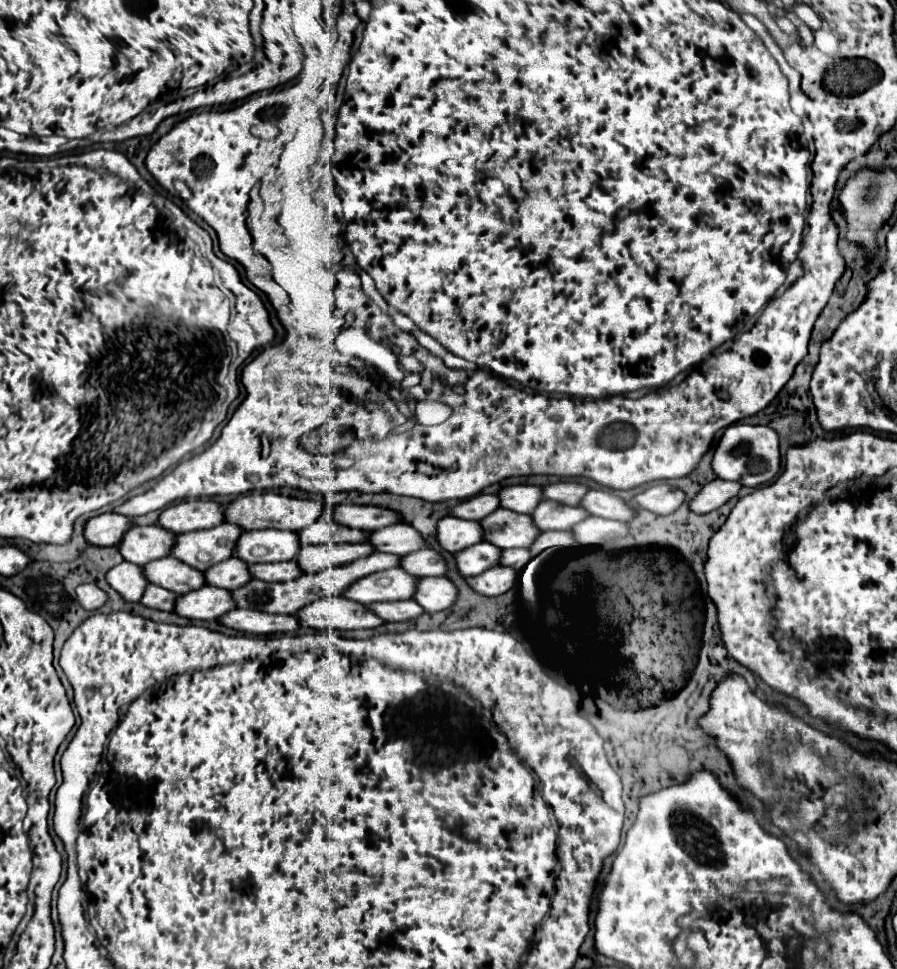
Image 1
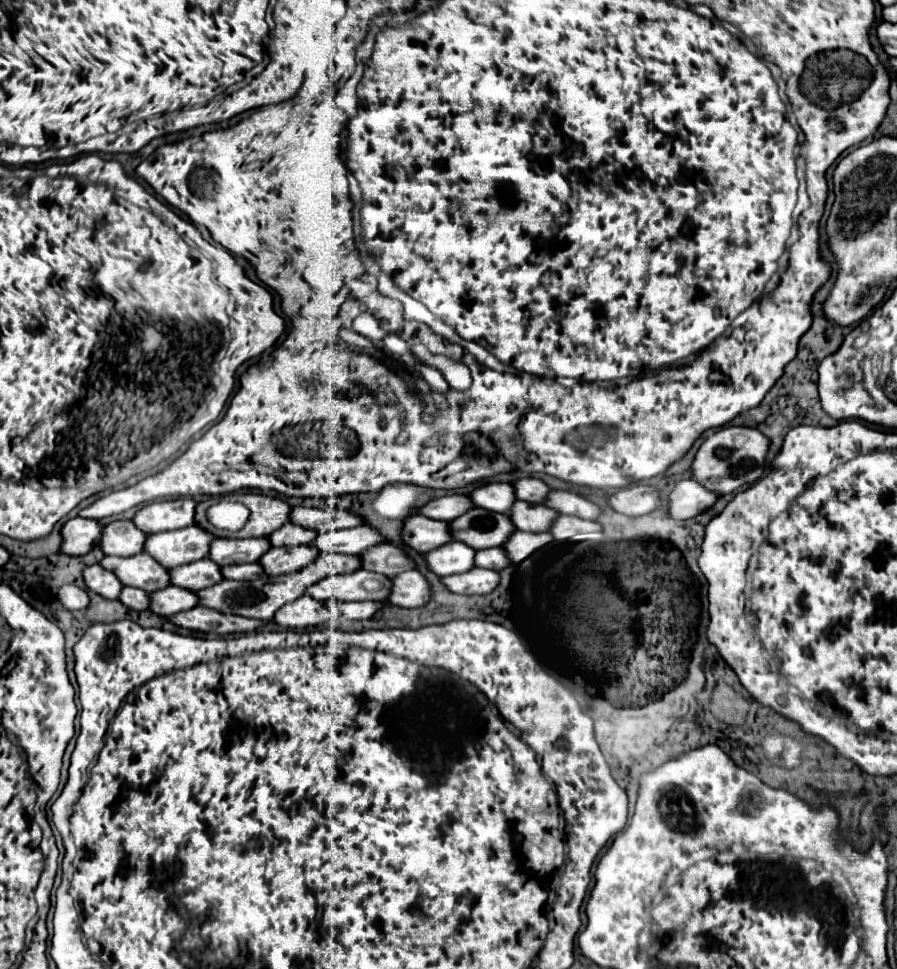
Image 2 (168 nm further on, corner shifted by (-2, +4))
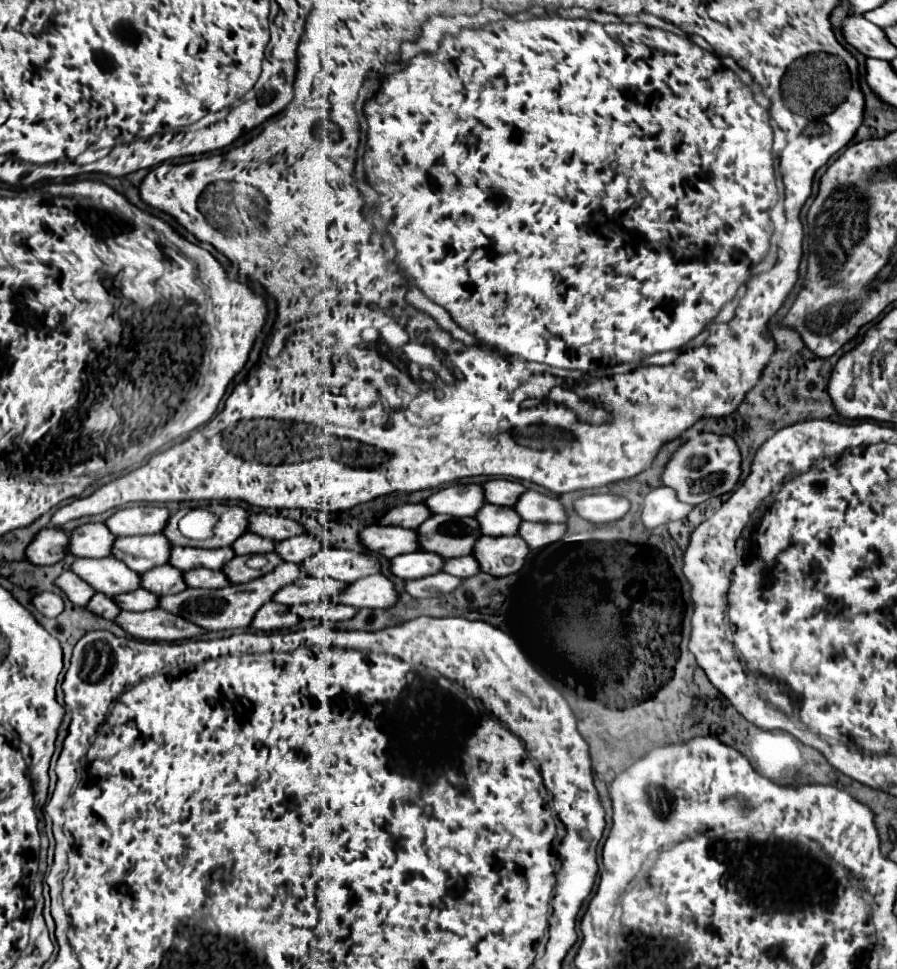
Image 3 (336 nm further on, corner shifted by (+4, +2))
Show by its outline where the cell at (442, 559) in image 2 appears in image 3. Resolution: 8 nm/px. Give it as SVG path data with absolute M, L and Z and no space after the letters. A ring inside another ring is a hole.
M410 552L390 560L390 572L402 580L416 580L440 572L444 558L432 552Z

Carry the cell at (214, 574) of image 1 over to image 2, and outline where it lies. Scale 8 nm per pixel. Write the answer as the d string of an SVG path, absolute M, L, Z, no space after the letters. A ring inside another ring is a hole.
M204 558L170 570L170 578L174 586L188 588L188 590L202 590L222 580L222 568L216 562L210 562L208 558Z

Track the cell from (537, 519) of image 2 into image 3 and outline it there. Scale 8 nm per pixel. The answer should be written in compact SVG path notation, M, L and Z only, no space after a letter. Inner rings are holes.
M484 504L474 516L480 524L480 532L486 536L514 536L520 526L520 516L512 512L512 508L500 508L492 504Z

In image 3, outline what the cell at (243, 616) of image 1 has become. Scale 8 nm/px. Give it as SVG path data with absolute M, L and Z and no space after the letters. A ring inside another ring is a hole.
M160 608L146 610L146 612L120 612L114 620L120 628L124 628L130 636L138 640L152 640L152 642L174 642L174 640L188 640L206 634L202 628L188 624L188 620L180 620L180 616L172 616Z

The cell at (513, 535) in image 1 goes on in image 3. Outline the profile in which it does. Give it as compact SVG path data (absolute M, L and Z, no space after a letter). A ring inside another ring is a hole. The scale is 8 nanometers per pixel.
M430 516L416 528L422 552L434 552L442 558L458 558L472 554L472 544L480 536L476 518Z

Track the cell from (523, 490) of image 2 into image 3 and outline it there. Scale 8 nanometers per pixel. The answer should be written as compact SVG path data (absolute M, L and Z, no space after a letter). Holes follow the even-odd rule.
M488 480L482 484L484 490L484 500L496 506L512 506L516 504L514 500L518 500L520 492L524 492L526 488L520 482L512 482L512 480Z

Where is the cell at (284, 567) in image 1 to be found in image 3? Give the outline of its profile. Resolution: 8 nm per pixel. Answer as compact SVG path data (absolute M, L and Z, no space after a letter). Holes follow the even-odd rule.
M196 568L184 572L184 584L188 588L224 588L230 586L222 572L208 572L206 568Z

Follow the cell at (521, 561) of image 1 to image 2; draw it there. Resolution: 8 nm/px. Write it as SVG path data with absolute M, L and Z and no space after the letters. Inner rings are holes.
M488 548L476 552L476 566L480 568L492 568L492 570L504 570L512 562L508 558L508 552L504 548Z

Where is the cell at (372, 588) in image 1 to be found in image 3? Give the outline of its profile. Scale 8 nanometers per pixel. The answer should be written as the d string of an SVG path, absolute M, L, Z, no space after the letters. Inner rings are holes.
M304 576L302 580L294 580L292 584L280 588L272 596L272 602L278 602L284 606L318 602L318 600L322 600L322 596L332 596L332 592L340 592L340 588L344 588L344 582L318 580L312 576Z

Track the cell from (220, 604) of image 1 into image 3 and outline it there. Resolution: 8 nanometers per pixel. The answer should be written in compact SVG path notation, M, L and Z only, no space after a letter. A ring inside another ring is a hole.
M134 590L134 592L124 592L112 596L112 600L122 608L122 610L132 610L132 612L144 612L156 608L156 596L144 592L144 590Z

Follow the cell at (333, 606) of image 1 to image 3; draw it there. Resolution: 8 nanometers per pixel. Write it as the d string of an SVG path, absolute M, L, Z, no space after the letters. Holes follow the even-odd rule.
M268 602L264 604L254 620L250 622L250 626L254 630L262 630L262 632L276 632L276 630L286 630L286 628L292 628L300 622L300 618L296 614L292 614L288 610L288 606L284 604L276 604L276 602Z

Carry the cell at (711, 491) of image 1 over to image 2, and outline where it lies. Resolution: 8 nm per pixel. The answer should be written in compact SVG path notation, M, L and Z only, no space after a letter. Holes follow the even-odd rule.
M680 480L670 494L670 516L676 520L694 518L700 512L710 510L718 498L718 492L704 488L696 480Z

